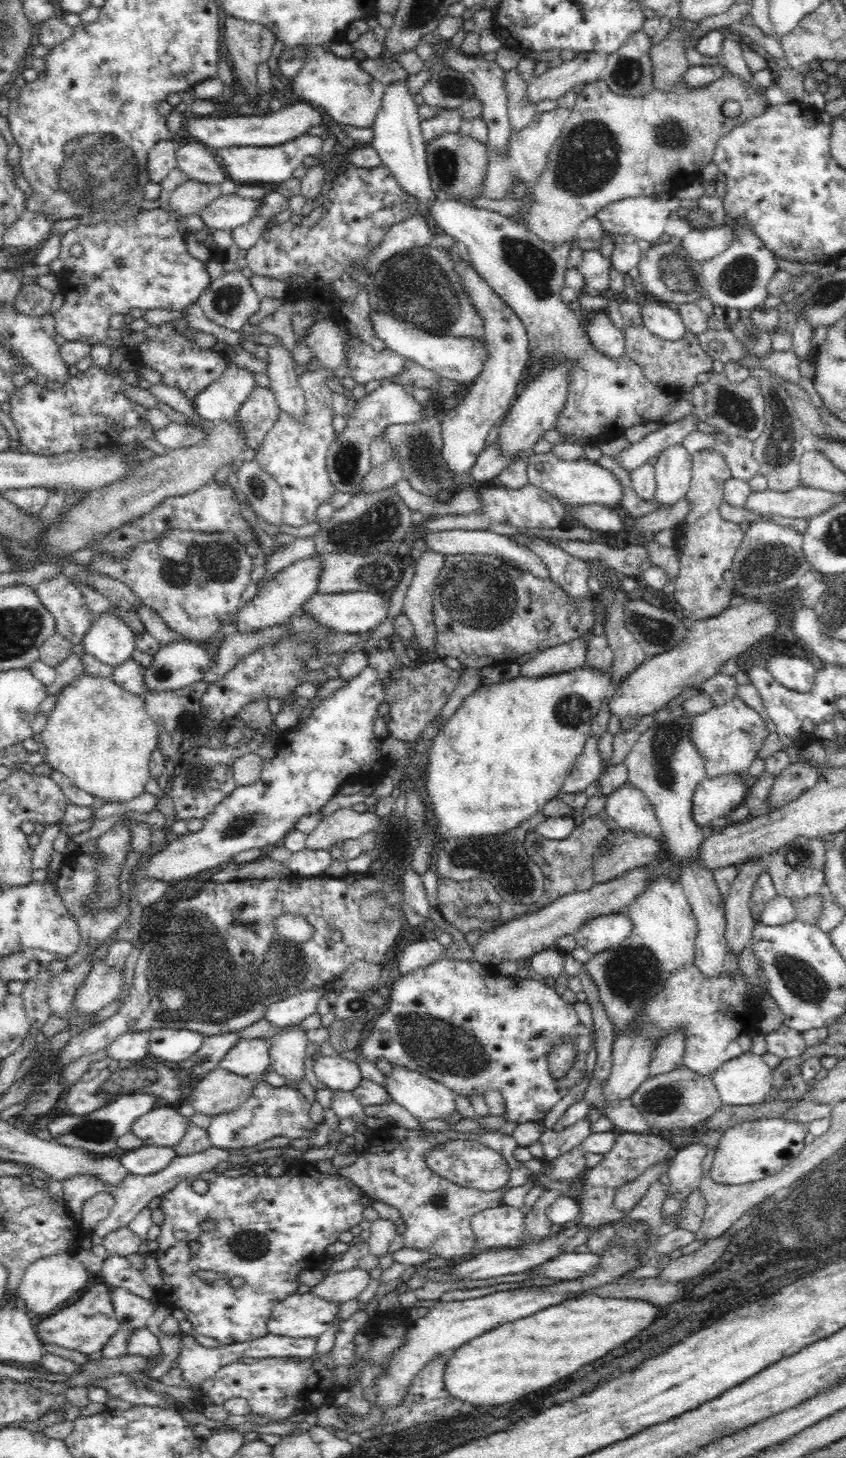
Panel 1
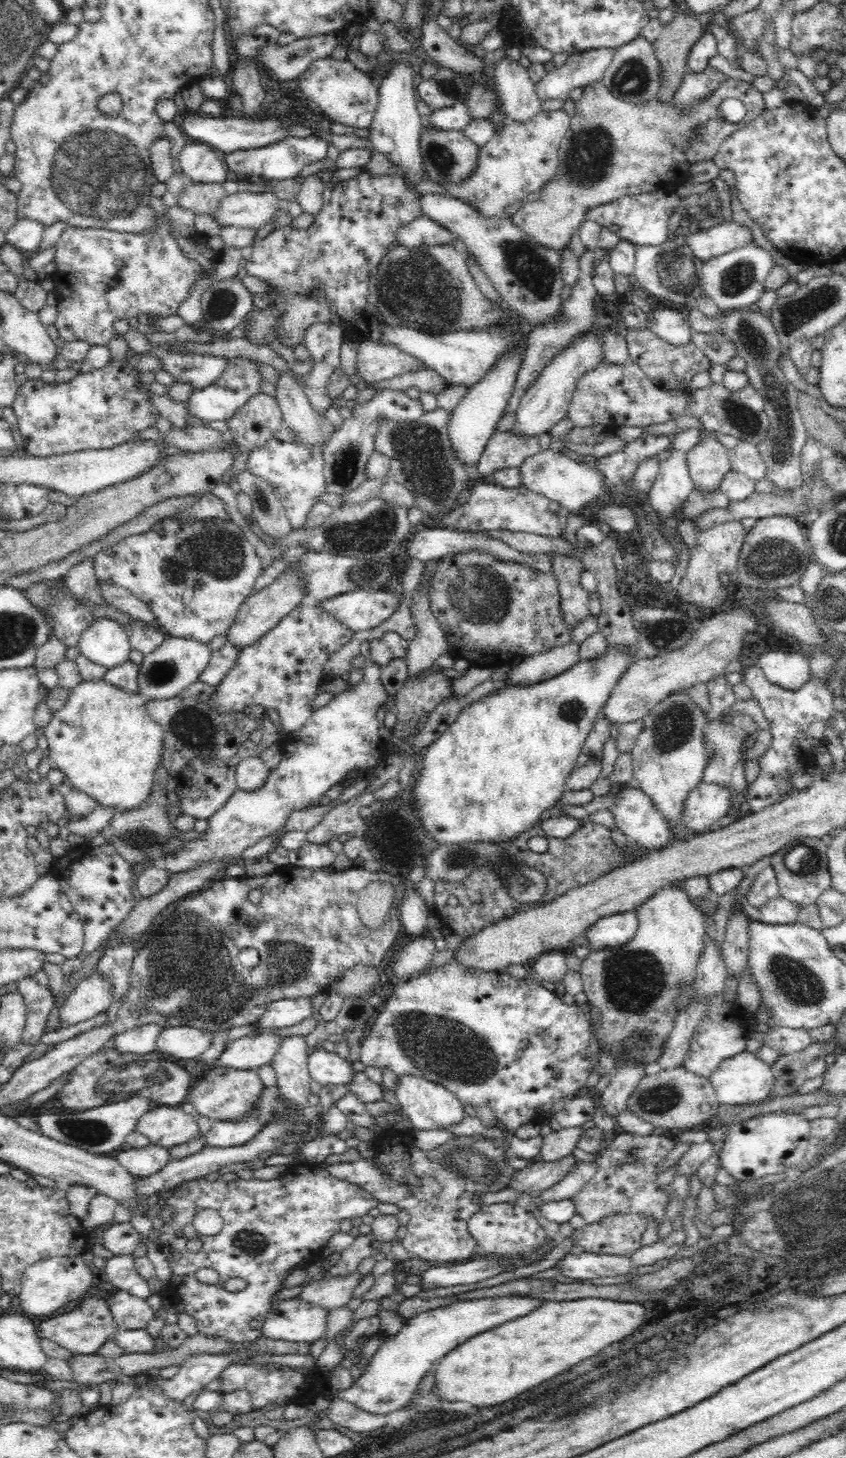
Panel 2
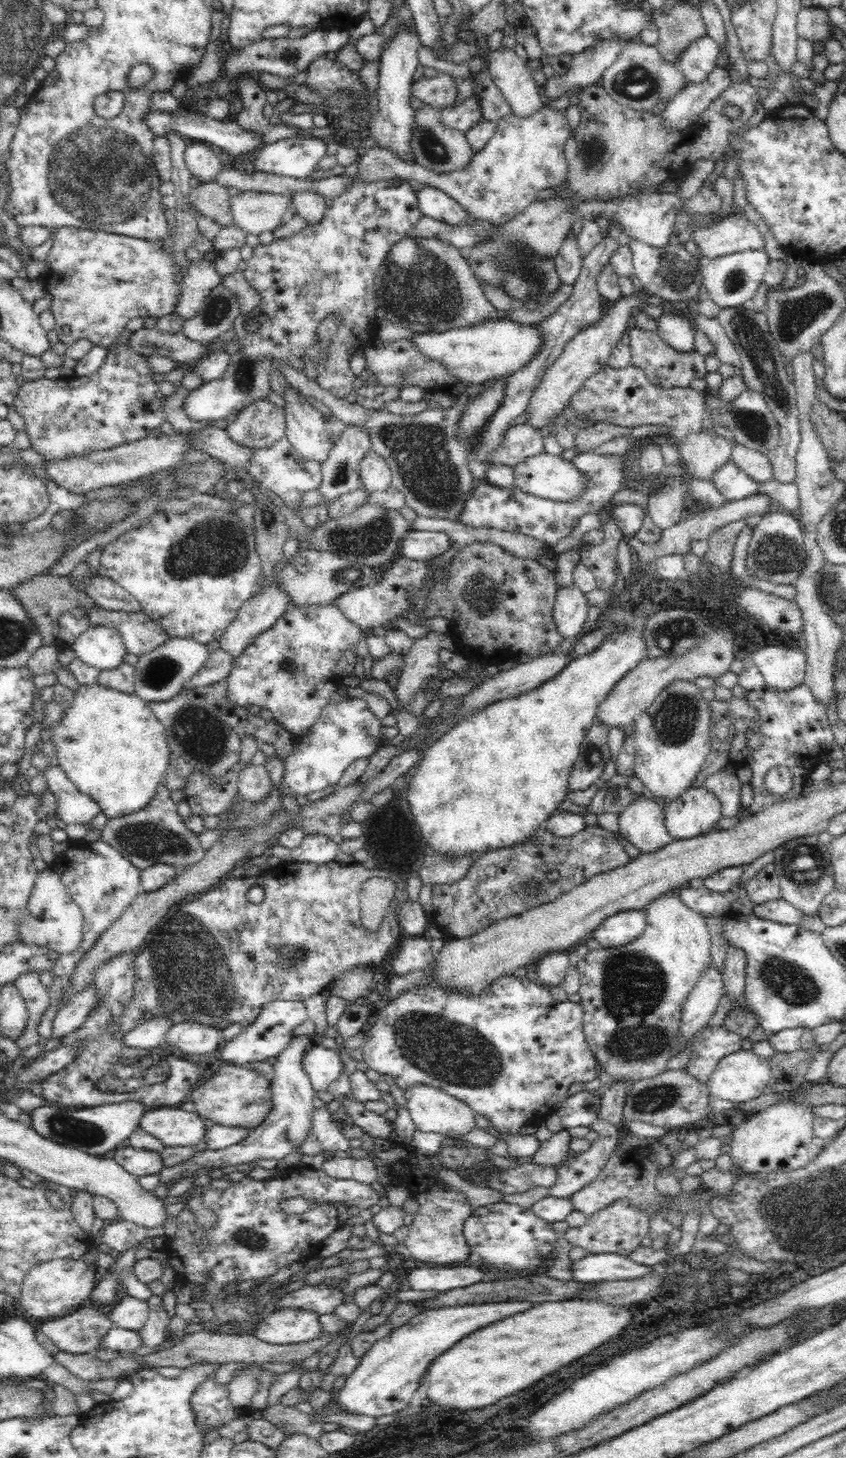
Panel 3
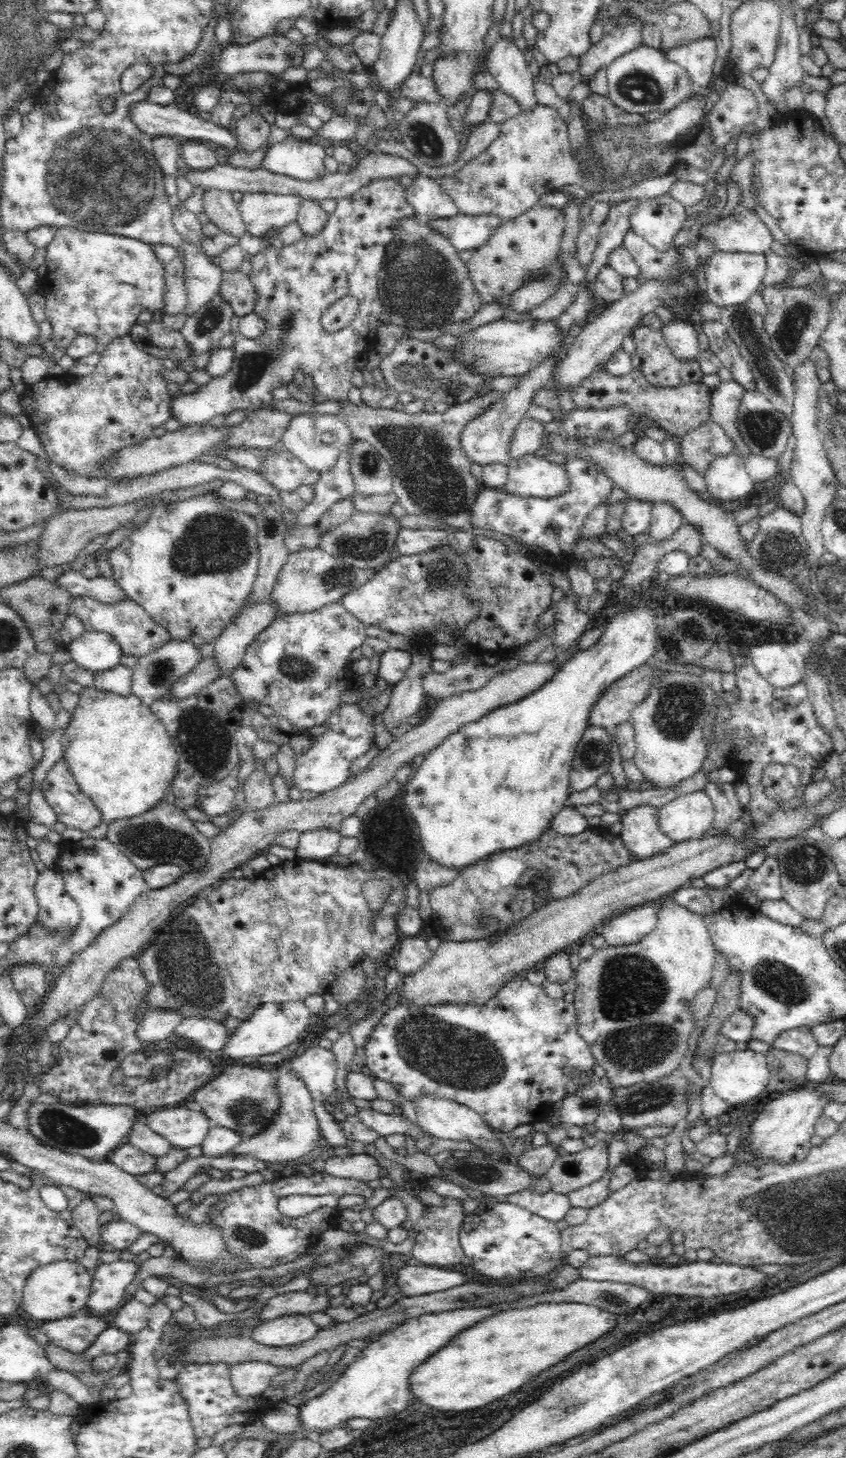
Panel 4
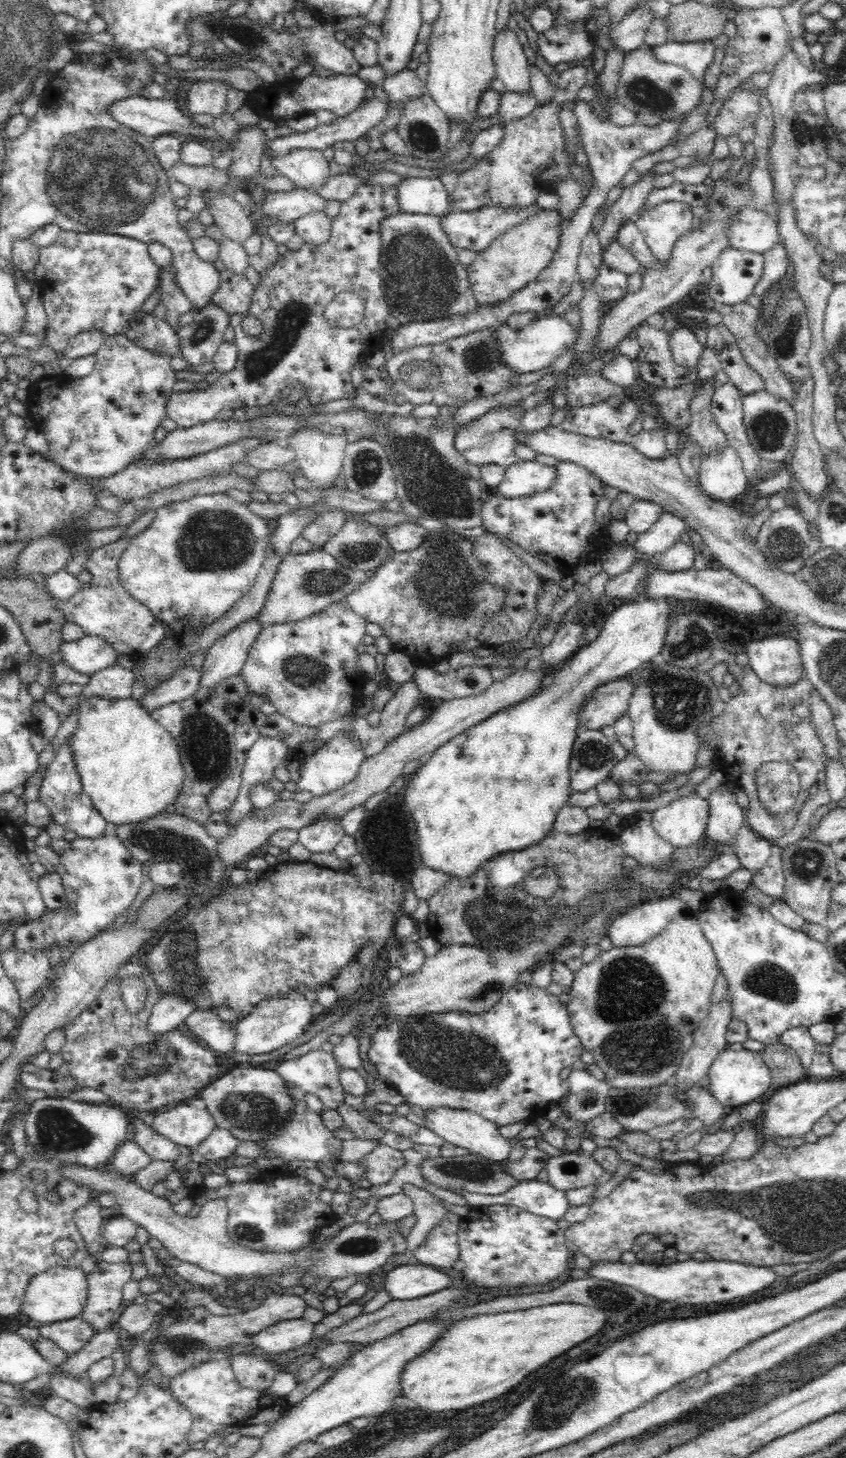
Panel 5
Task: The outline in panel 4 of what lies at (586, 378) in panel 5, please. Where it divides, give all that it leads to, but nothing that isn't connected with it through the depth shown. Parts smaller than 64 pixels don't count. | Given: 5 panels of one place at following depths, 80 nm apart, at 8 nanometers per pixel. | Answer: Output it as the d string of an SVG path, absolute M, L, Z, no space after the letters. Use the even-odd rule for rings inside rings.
M600 368L569 390L578 408L612 408L612 406L626 404L633 410L638 420L650 418L662 430L665 430L667 435L674 438L684 436L698 424L711 418L711 390L702 382L692 382L675 387L658 387L648 383L646 377L638 370L632 369L628 374L618 377Z

